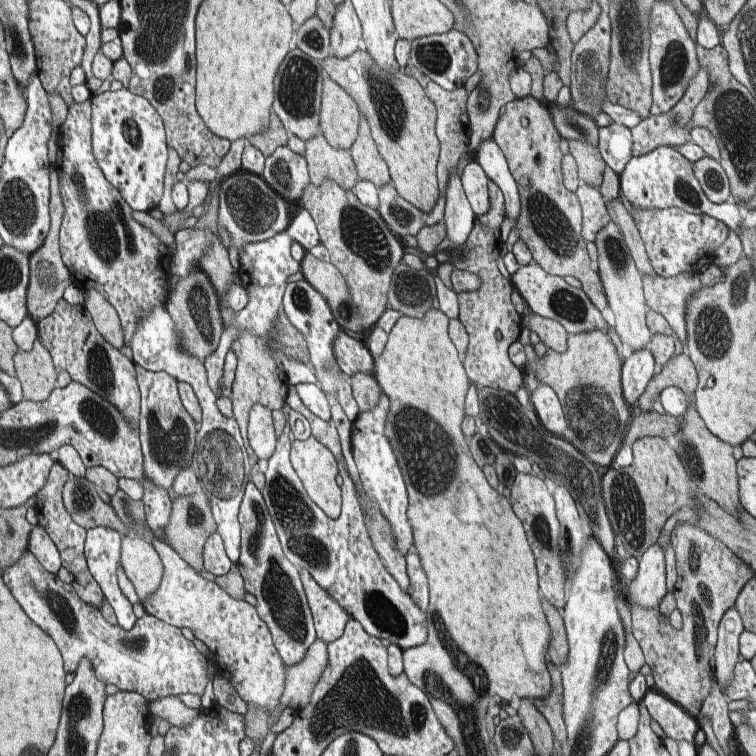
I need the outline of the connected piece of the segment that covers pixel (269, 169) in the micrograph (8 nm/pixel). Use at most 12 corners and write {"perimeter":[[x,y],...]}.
{"perimeter":[[286,145],[265,158],[261,176],[288,201],[310,184],[305,158]]}

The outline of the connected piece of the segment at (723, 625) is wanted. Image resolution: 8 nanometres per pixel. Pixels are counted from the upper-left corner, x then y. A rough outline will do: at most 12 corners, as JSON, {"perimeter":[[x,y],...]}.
{"perimeter":[[733,605],[718,626],[714,678],[722,688],[741,660],[745,631]]}

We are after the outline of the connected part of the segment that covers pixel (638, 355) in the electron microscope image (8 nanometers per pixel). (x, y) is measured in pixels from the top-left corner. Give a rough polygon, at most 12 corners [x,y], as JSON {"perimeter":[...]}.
{"perimeter":[[648,347],[623,365],[624,397],[633,406],[654,376]]}

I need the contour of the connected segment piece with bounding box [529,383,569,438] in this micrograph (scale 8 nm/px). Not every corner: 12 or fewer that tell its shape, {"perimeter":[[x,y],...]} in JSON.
{"perimeter":[[540,383],[529,397],[538,419],[558,437],[569,424],[556,392]]}

